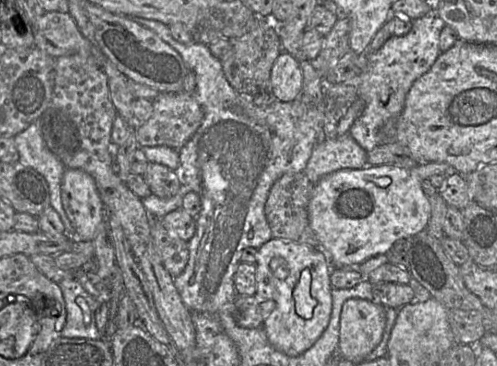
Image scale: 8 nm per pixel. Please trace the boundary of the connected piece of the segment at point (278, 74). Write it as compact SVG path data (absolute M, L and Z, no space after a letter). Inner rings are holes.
M282 51L271 70L270 92L280 101L293 101L303 89L301 64L288 52Z

